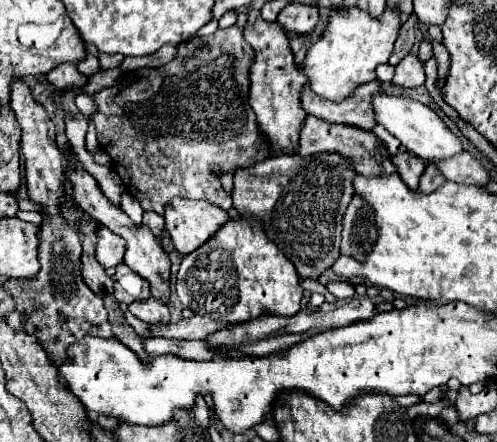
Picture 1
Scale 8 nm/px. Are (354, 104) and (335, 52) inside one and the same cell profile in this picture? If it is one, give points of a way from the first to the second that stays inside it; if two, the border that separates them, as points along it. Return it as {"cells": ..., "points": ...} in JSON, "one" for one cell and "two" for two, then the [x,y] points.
{"cells":"two","points":[[323,98],[335,103],[343,102],[343,99],[347,99],[359,85],[375,80]]}

